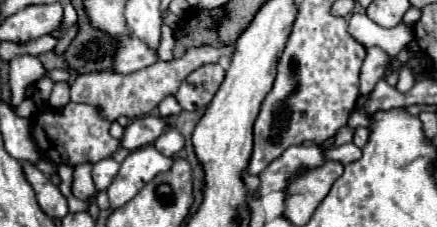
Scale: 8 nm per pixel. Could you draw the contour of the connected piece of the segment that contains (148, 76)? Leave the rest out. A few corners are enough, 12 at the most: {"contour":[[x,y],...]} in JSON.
{"contour":[[199,46],[133,72],[77,76],[71,100],[113,122],[145,116],[233,46]]}

